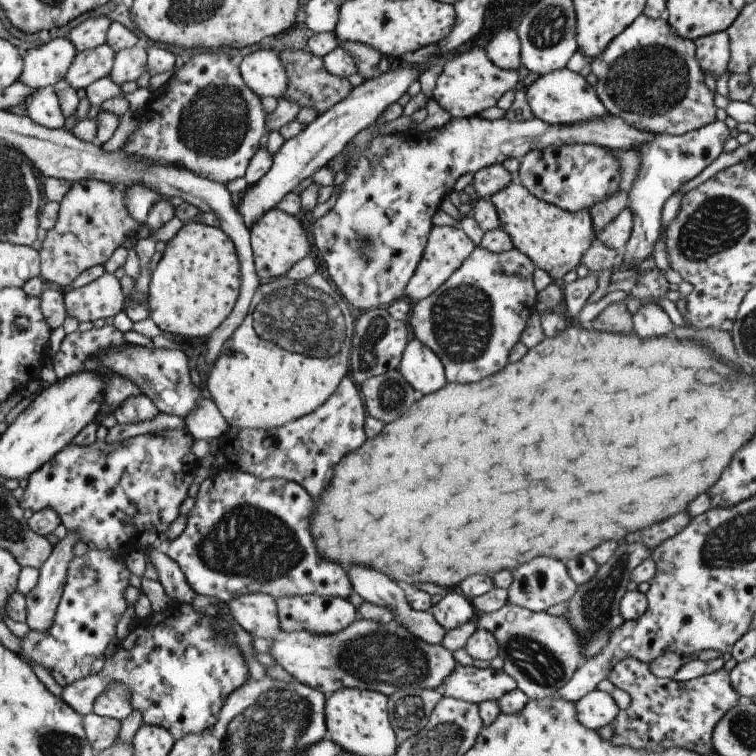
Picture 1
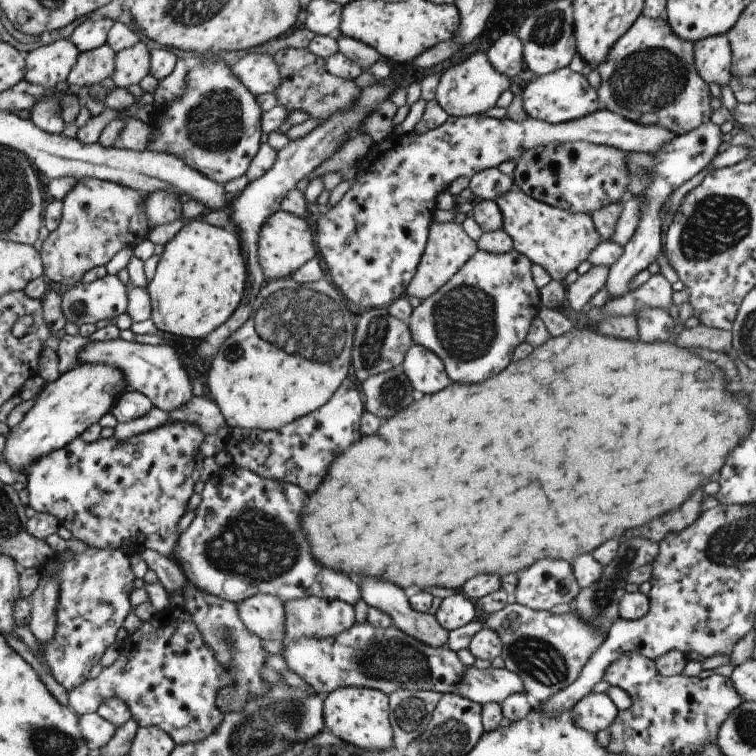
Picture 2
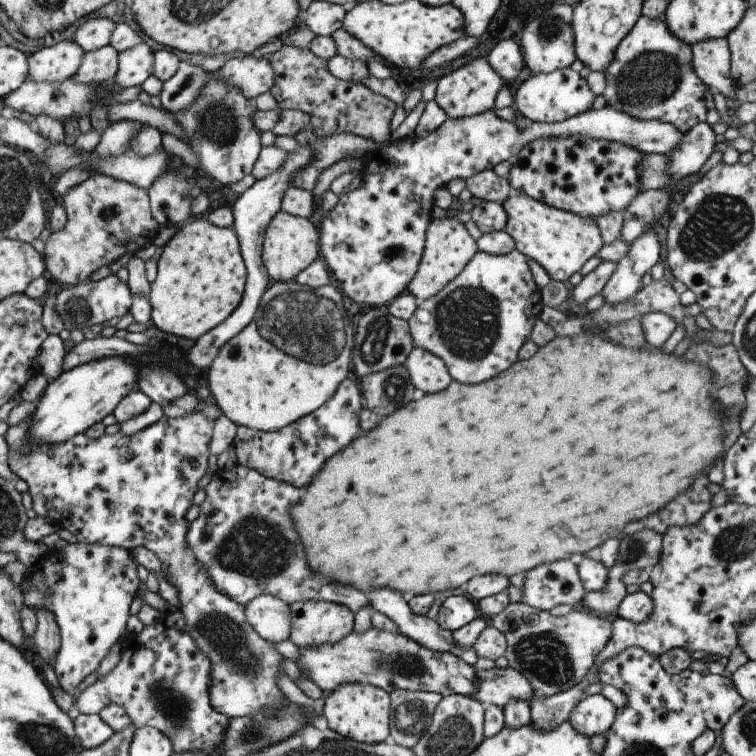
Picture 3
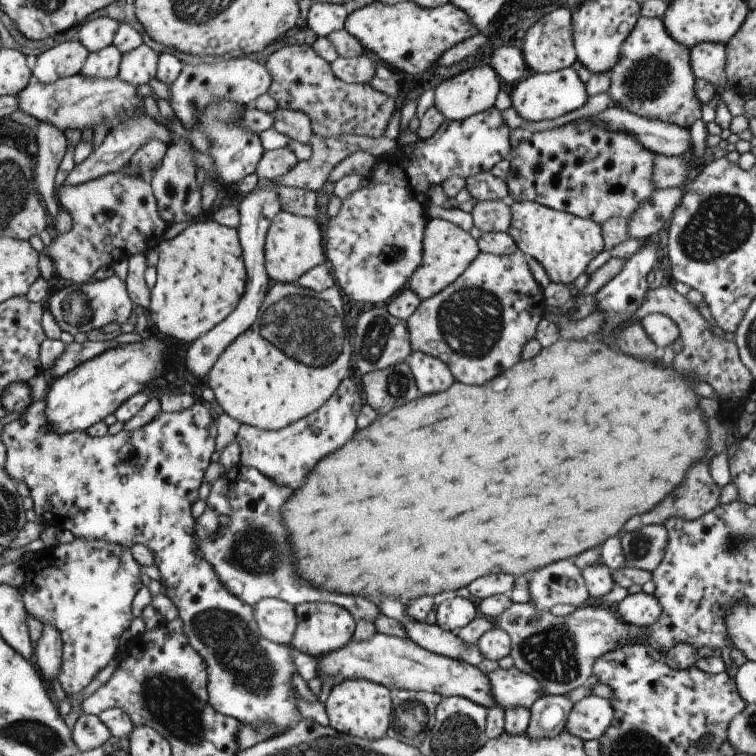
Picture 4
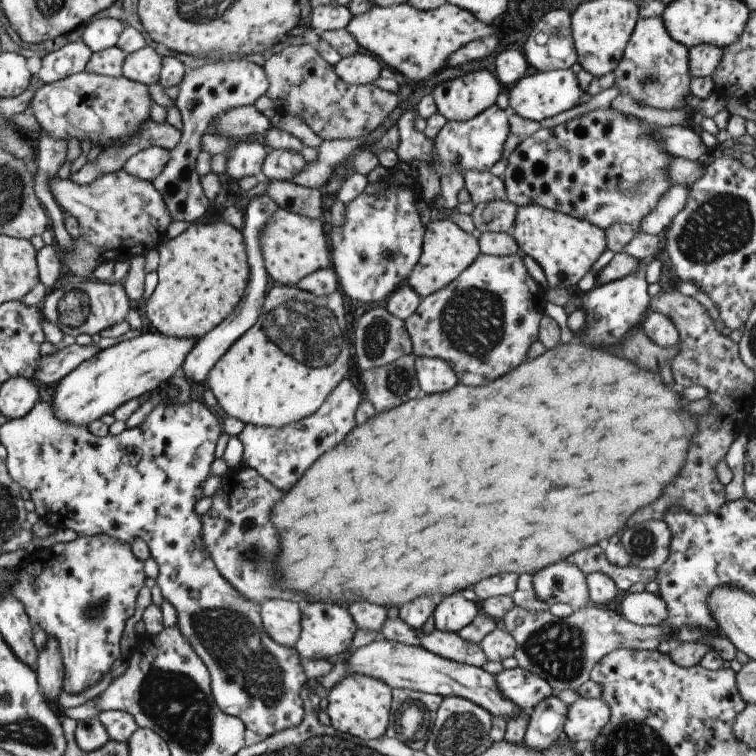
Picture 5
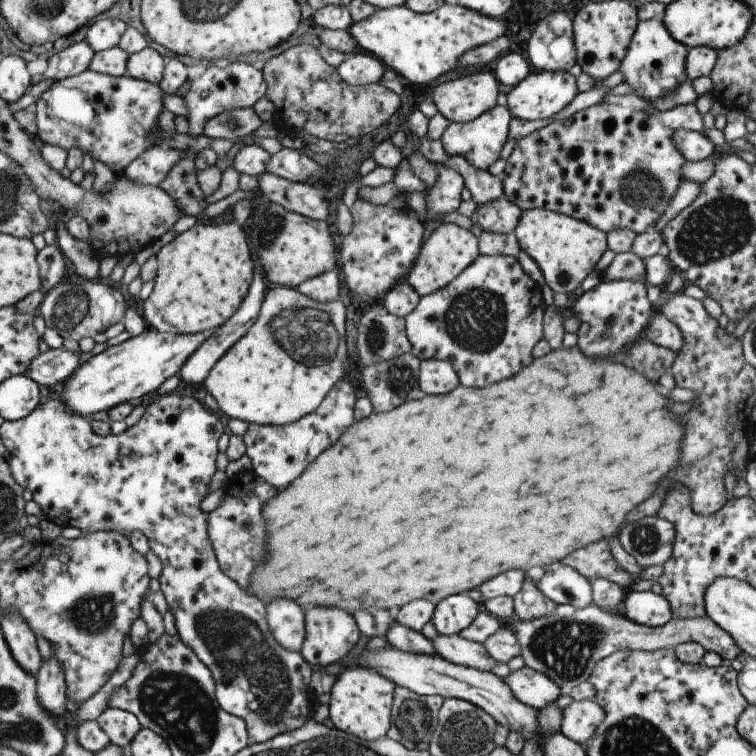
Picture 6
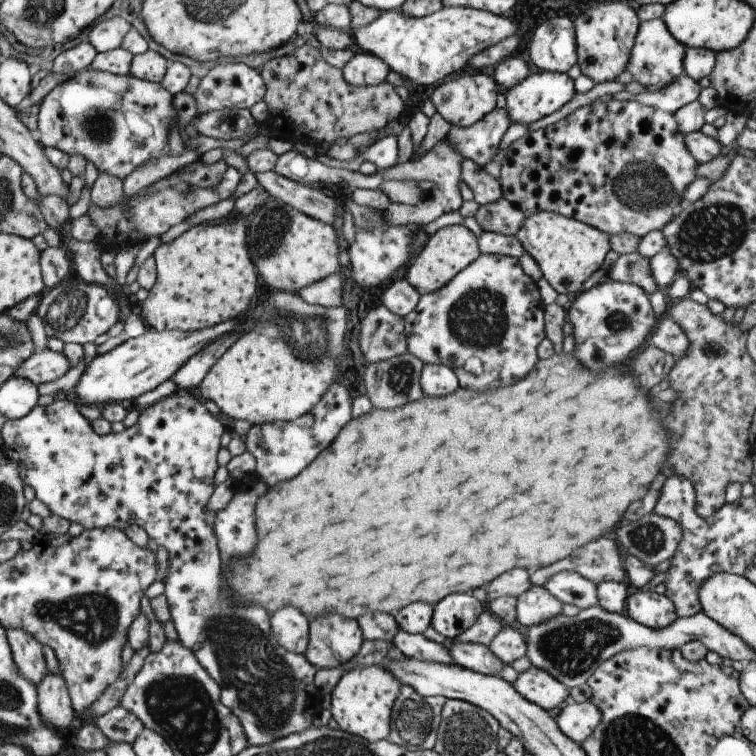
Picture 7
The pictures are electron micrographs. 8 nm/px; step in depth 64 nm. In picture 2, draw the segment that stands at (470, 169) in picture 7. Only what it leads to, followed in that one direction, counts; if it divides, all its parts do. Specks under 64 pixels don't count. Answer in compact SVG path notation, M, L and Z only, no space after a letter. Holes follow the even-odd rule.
M490 167L473 174L469 178L468 188L478 199L493 201L513 188L513 181L501 174L497 167Z

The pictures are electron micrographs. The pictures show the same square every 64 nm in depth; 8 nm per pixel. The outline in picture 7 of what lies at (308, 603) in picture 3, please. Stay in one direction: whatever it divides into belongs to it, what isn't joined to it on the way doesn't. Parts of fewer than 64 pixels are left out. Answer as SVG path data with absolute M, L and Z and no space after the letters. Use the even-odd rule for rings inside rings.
M339 614L317 616L308 624L308 642L302 656L317 670L339 667L360 650L364 640L356 620L343 618Z

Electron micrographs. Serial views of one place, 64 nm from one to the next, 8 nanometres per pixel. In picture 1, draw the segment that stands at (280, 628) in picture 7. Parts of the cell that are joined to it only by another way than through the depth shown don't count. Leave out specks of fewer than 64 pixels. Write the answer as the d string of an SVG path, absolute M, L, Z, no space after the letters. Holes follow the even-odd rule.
M264 593L238 595L226 603L226 610L230 618L252 638L273 640L281 631L274 600Z

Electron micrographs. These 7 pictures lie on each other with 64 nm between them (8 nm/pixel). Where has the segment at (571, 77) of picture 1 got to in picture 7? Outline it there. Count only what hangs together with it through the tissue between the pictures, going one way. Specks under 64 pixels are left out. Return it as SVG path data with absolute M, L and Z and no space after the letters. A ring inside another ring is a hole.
M549 71L533 72L528 74L521 82L512 86L505 97L505 112L510 124L524 124L535 122L544 116L550 115L561 108L574 95L573 79L566 73Z

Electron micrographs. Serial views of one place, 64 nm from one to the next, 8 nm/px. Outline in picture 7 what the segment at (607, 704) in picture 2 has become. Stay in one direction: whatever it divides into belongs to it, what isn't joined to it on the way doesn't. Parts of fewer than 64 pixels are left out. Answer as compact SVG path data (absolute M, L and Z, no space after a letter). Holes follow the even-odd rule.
M589 700L567 704L554 718L558 730L572 742L584 742L601 721L600 711Z

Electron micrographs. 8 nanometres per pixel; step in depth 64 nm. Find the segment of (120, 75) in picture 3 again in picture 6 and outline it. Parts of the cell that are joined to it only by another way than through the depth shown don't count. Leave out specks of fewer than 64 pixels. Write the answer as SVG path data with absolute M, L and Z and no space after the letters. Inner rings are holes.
M143 48L143 51L132 53L125 64L125 73L130 78L140 79L150 84L157 85L160 82L164 58L151 48Z

